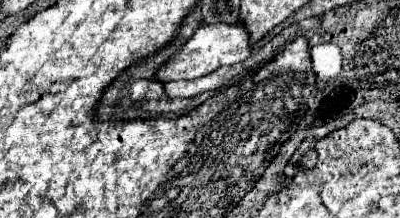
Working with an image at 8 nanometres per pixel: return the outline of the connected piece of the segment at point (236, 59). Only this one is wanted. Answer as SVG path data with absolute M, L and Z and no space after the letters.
M215 23L215 25L203 25L195 31L195 35L187 41L187 45L175 53L169 63L165 63L157 79L159 81L181 81L181 79L199 79L203 75L213 73L215 69L223 65L235 65L245 61L253 51L253 45L249 45L249 31L243 25L229 25L229 23Z

